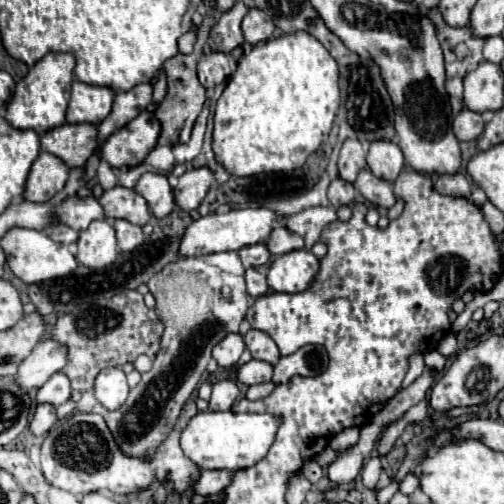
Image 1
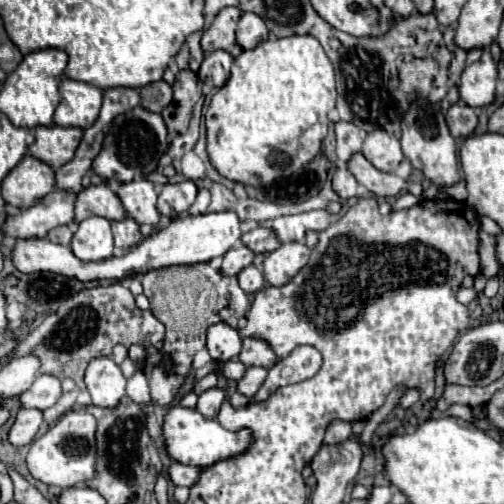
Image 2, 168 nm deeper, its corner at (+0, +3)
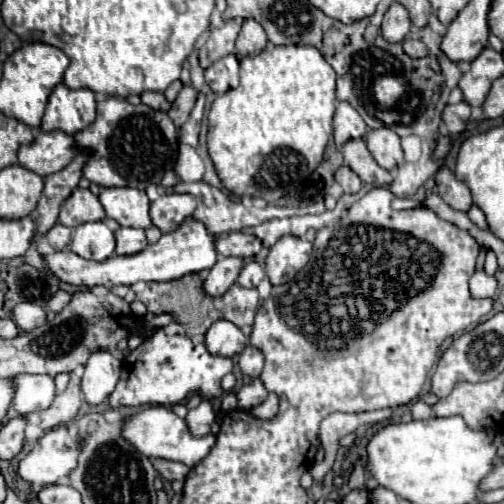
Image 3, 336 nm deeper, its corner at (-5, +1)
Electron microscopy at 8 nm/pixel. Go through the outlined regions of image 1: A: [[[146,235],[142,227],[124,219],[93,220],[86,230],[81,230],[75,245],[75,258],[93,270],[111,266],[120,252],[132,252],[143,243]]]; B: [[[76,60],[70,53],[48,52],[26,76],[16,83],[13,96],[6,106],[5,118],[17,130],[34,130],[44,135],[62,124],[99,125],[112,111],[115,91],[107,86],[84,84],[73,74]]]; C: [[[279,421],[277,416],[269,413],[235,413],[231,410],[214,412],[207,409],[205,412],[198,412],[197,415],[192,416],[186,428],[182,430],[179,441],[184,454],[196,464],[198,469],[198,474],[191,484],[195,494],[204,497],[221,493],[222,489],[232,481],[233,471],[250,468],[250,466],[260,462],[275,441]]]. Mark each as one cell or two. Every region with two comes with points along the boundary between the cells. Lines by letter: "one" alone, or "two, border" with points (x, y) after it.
A: two, border (112, 220), (117, 248), (120, 251)
B: two, border (74, 78), (70, 85), (69, 100), (65, 109), (66, 122)
C: two, border (198, 470), (200, 468), (225, 468), (232, 471)

